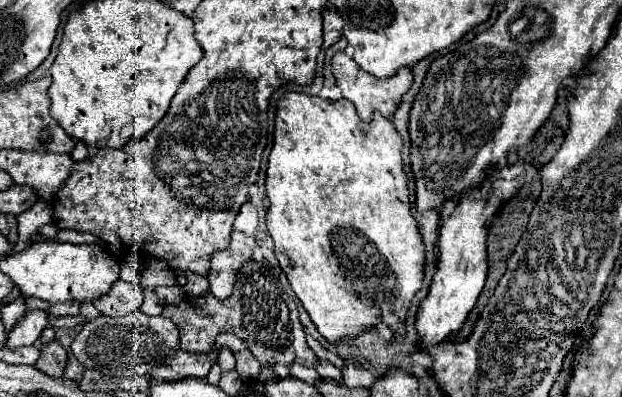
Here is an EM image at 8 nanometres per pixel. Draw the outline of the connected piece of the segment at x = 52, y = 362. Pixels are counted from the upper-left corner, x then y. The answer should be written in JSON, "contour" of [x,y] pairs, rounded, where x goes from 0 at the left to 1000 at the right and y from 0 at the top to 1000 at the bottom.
{"contour":[[[85,856],[66,872],[66,897],[56,922],[82,952],[98,952],[105,937],[105,917],[108,917],[108,882],[92,856]]]}

